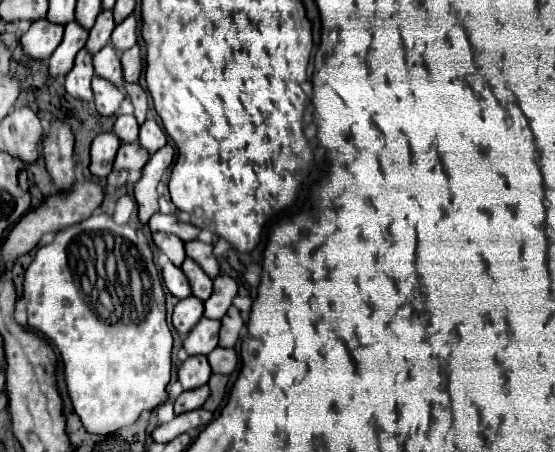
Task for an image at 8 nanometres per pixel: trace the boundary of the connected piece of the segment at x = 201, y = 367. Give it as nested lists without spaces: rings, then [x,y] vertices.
[[[189,356],[179,368],[179,382],[183,384],[185,390],[193,390],[207,384],[209,376],[211,368],[207,356]]]

